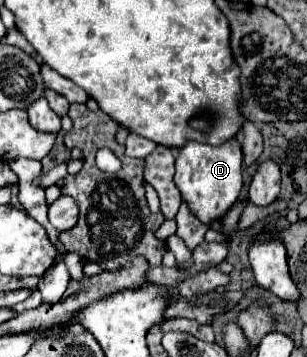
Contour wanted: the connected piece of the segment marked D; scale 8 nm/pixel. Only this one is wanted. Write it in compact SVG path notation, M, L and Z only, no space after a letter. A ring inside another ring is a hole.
M231 137L223 145L207 145L199 141L187 141L175 161L175 185L181 197L189 203L191 211L203 221L211 223L219 219L237 201L243 187L243 151L237 137Z

